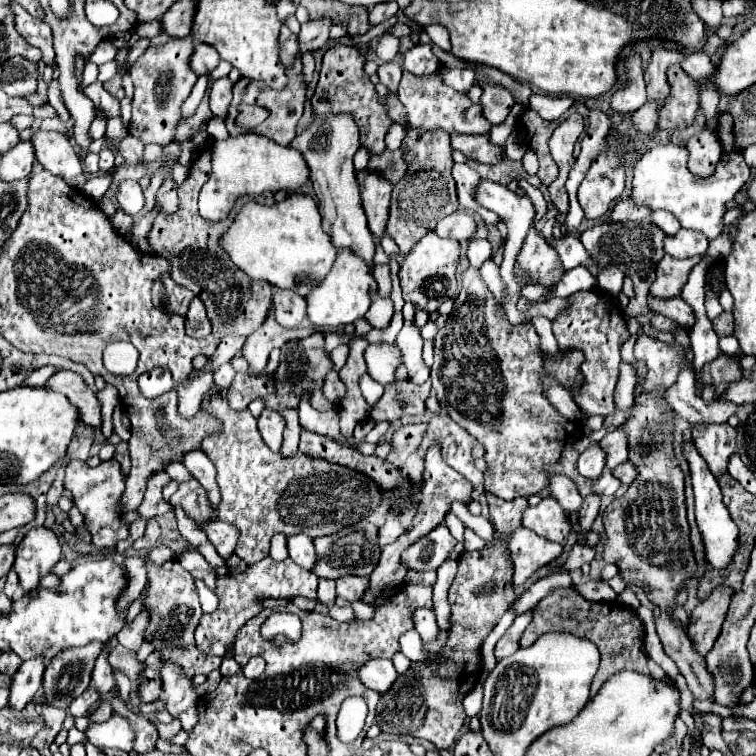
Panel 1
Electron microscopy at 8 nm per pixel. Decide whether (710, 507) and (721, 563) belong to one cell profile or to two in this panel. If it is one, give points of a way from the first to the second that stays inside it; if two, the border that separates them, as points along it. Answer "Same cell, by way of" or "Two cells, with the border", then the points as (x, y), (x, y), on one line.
Same cell, by way of (724, 535)

